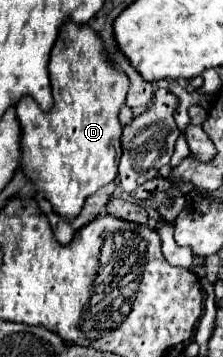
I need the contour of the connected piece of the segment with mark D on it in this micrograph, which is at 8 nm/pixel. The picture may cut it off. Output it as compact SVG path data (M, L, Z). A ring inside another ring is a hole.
M67 22L61 30L61 36L57 44L51 50L49 60L49 76L51 76L51 88L55 104L51 112L43 112L33 98L23 98L17 106L17 120L21 122L21 164L19 168L23 174L37 182L37 194L43 194L51 202L51 208L55 214L59 214L63 220L73 220L79 216L83 202L87 196L91 196L95 190L103 188L105 184L113 182L117 176L117 164L121 156L121 122L119 122L119 110L125 104L127 96L127 76L119 72L115 66L111 66L109 58L103 54L103 44L99 36L89 26L79 26Z

